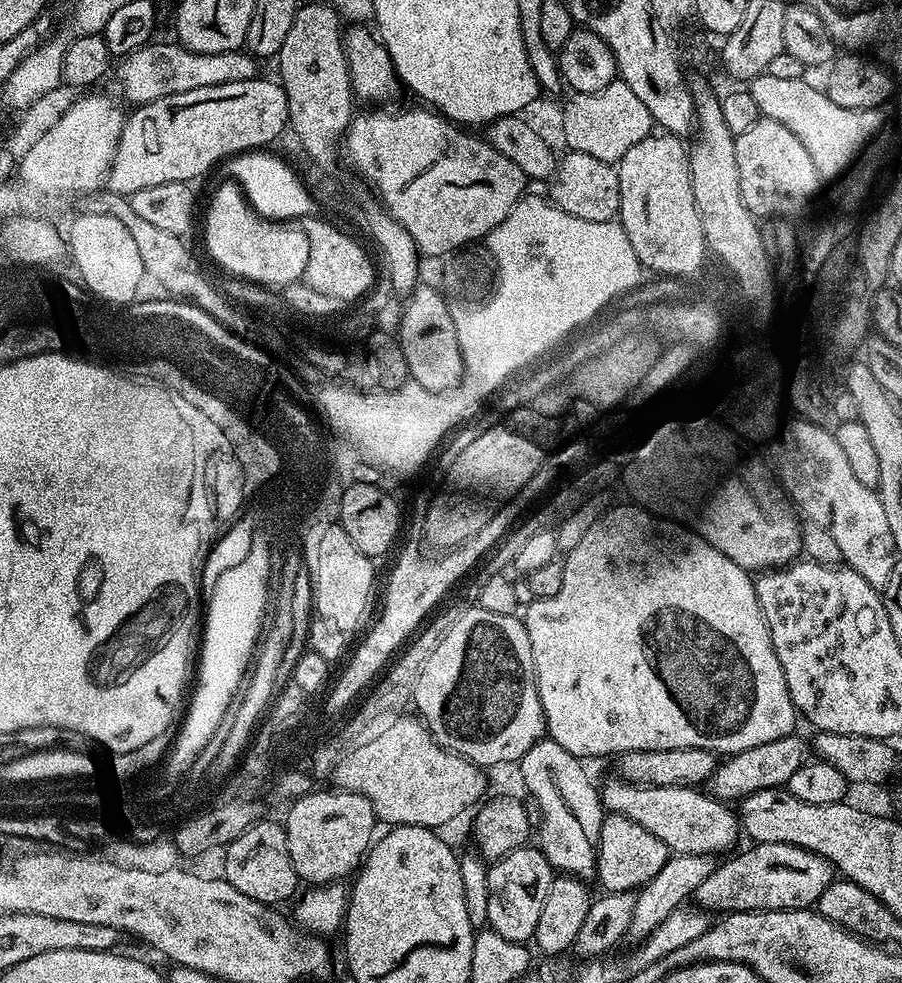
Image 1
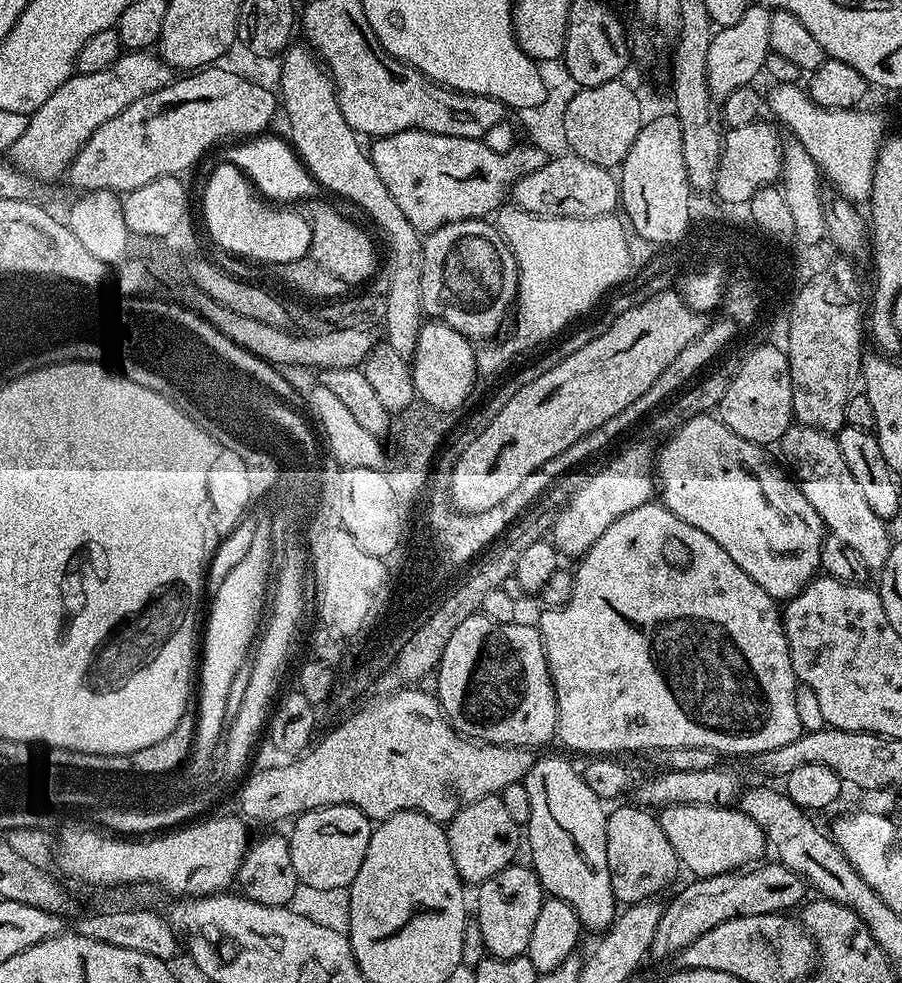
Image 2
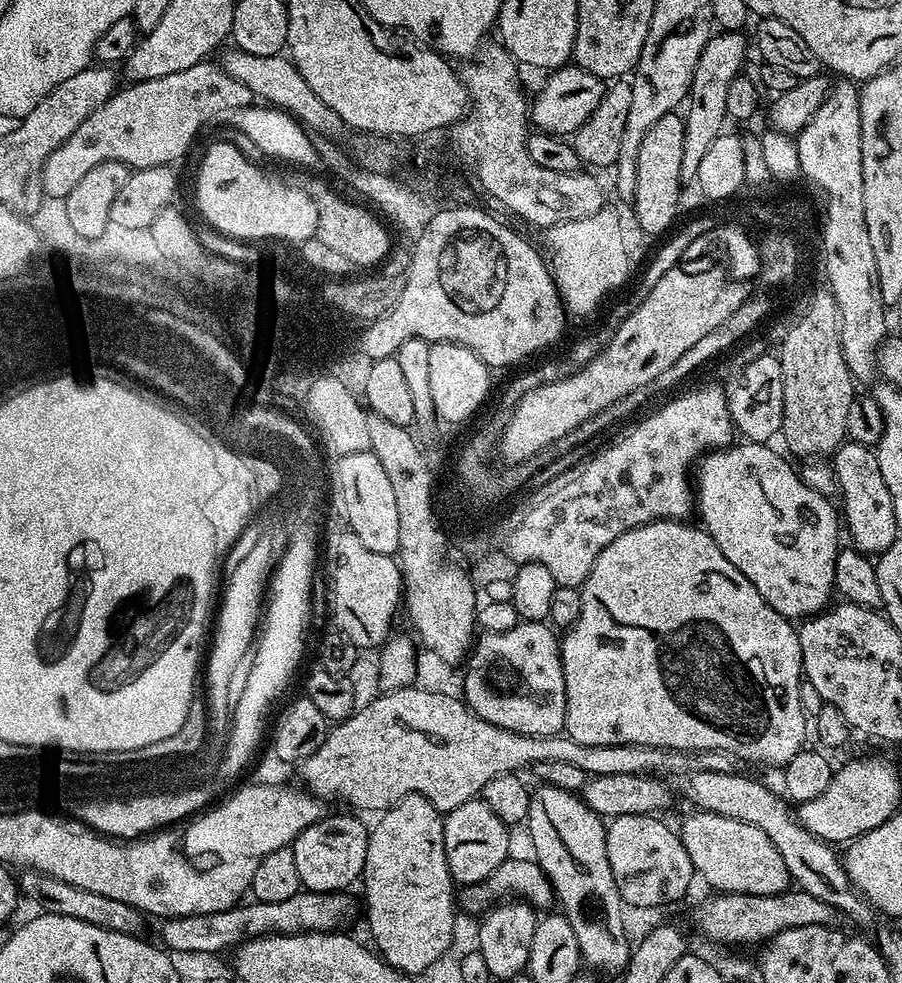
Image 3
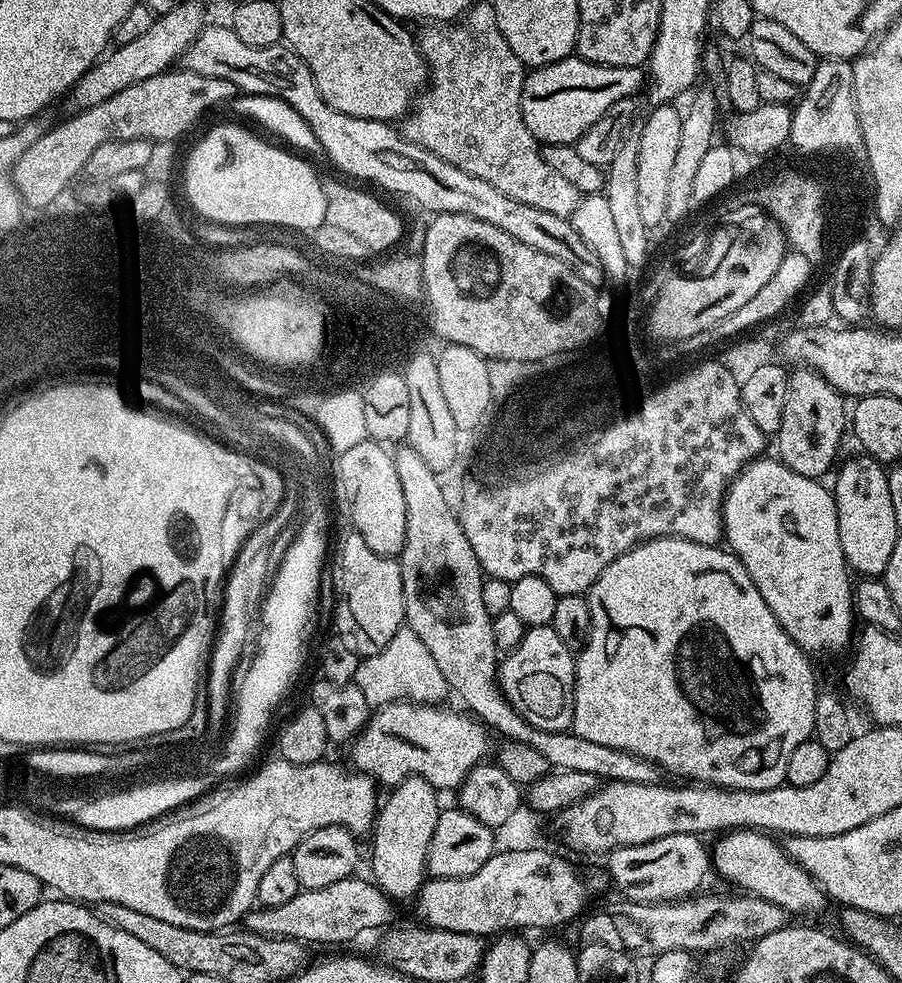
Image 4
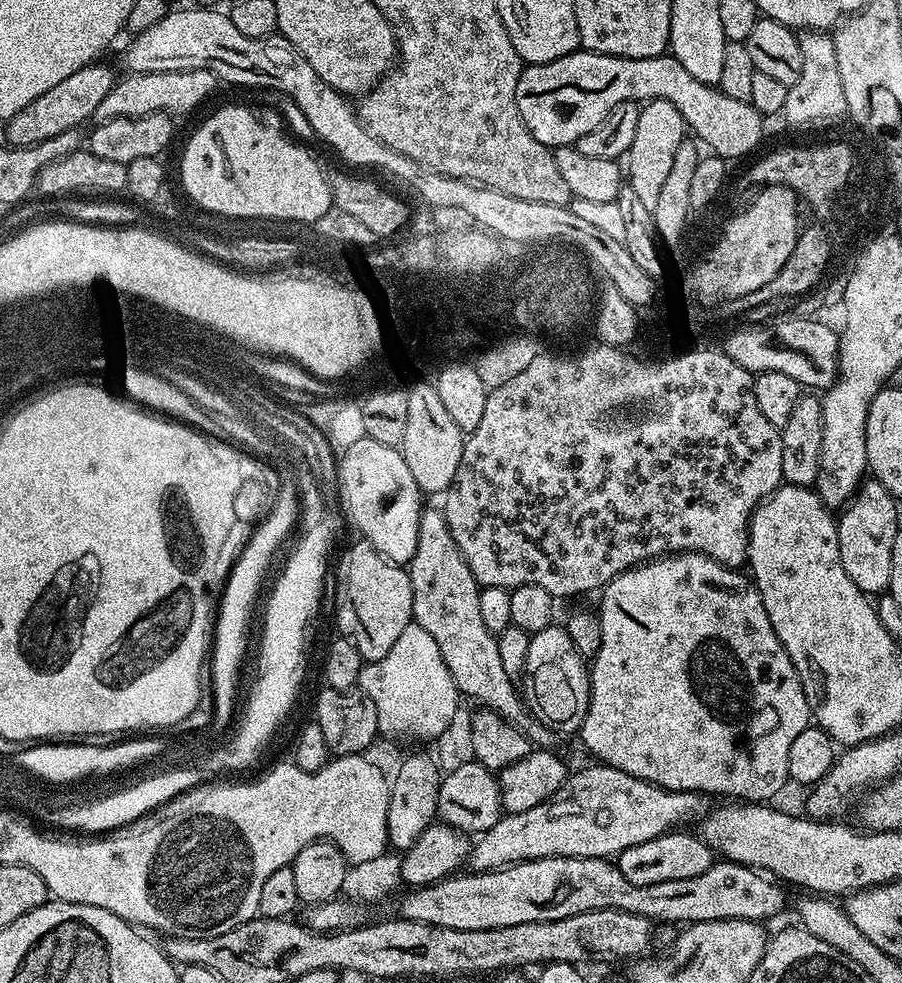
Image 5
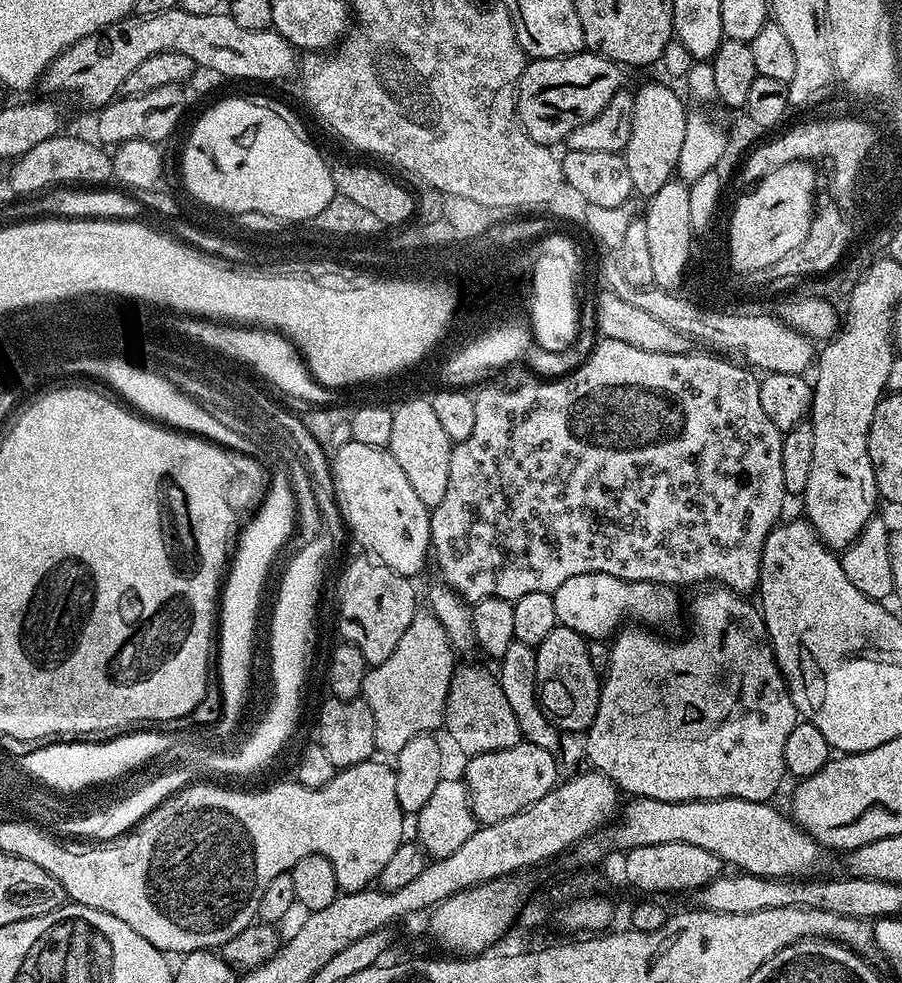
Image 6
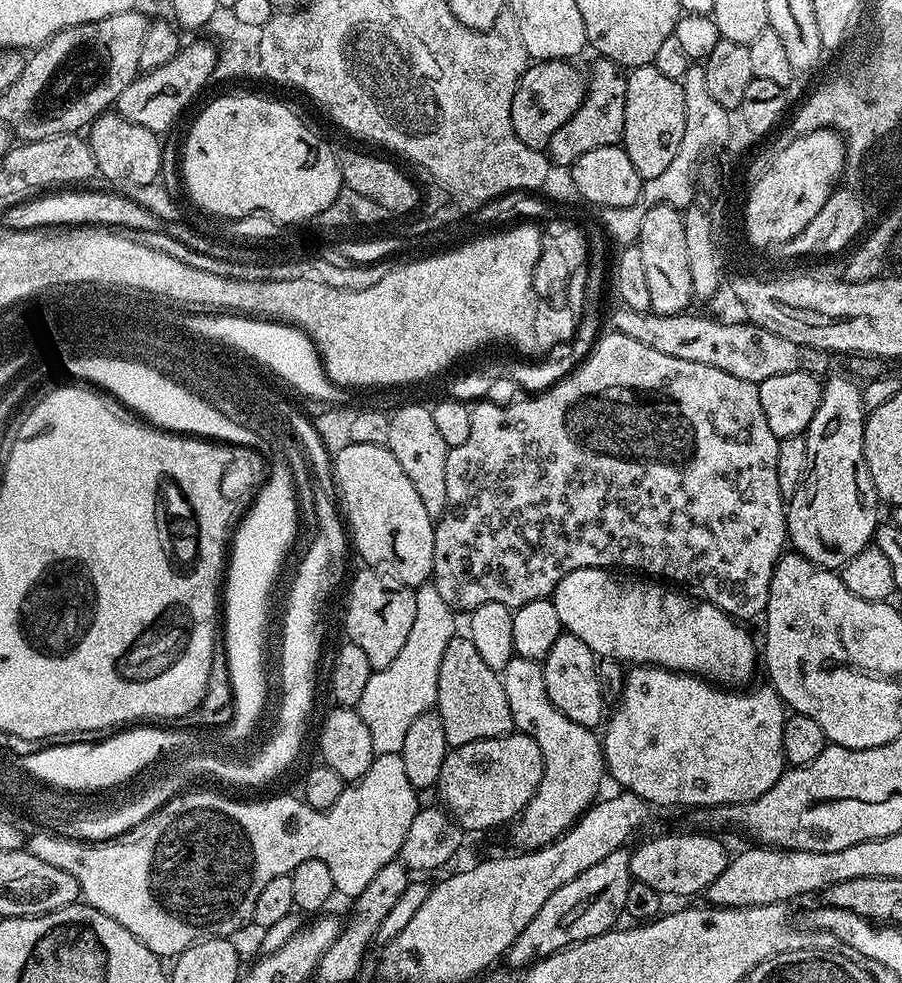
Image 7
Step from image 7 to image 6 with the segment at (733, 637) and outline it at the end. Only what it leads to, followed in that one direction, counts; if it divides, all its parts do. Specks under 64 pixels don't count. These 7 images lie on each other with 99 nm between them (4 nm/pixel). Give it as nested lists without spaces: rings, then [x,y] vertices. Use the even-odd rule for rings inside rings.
[[[574,574],[552,593],[554,614],[563,627],[574,630],[589,641],[607,641],[629,622],[660,630],[676,616],[675,587],[649,580],[623,580],[610,574]]]

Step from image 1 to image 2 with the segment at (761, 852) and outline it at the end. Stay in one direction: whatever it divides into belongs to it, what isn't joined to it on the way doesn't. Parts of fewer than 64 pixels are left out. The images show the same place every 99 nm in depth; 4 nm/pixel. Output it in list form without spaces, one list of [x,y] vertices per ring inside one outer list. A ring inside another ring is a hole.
[[[760,862],[735,872],[693,879],[693,884],[686,885],[669,904],[663,905],[664,913],[662,918],[658,918],[658,928],[654,930],[651,959],[675,957],[677,952],[690,946],[694,938],[706,934],[706,930],[714,930],[714,926],[730,918],[765,916],[771,912],[784,914],[792,910],[788,908],[795,909],[805,899],[806,885],[803,878],[782,863],[764,863]]]

